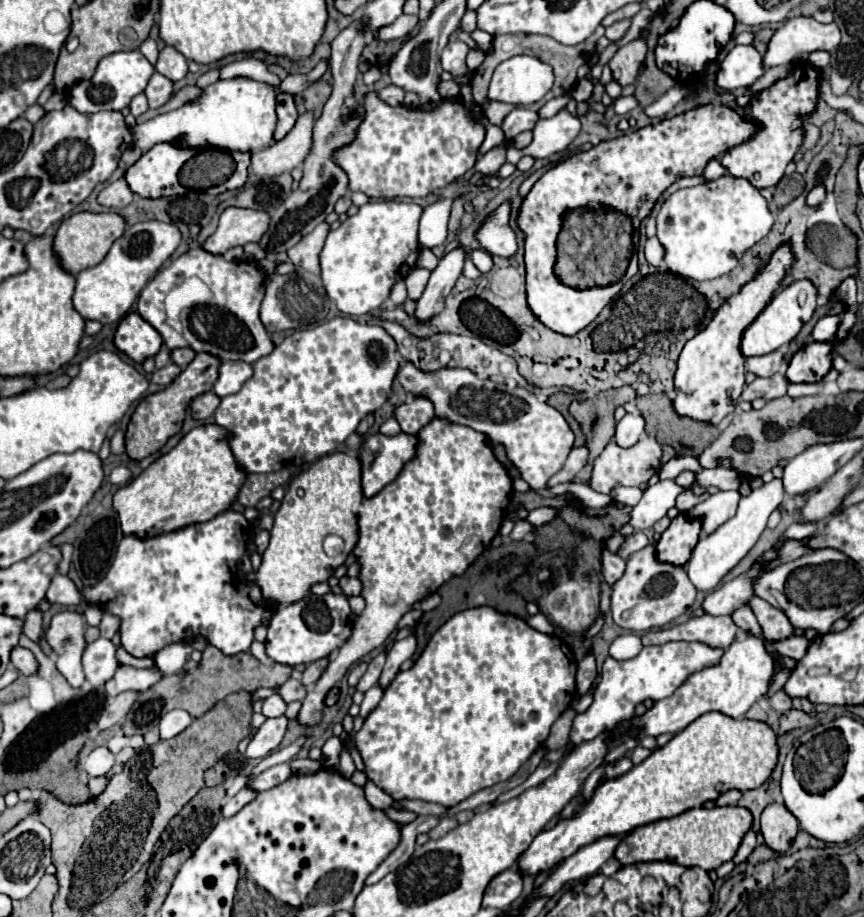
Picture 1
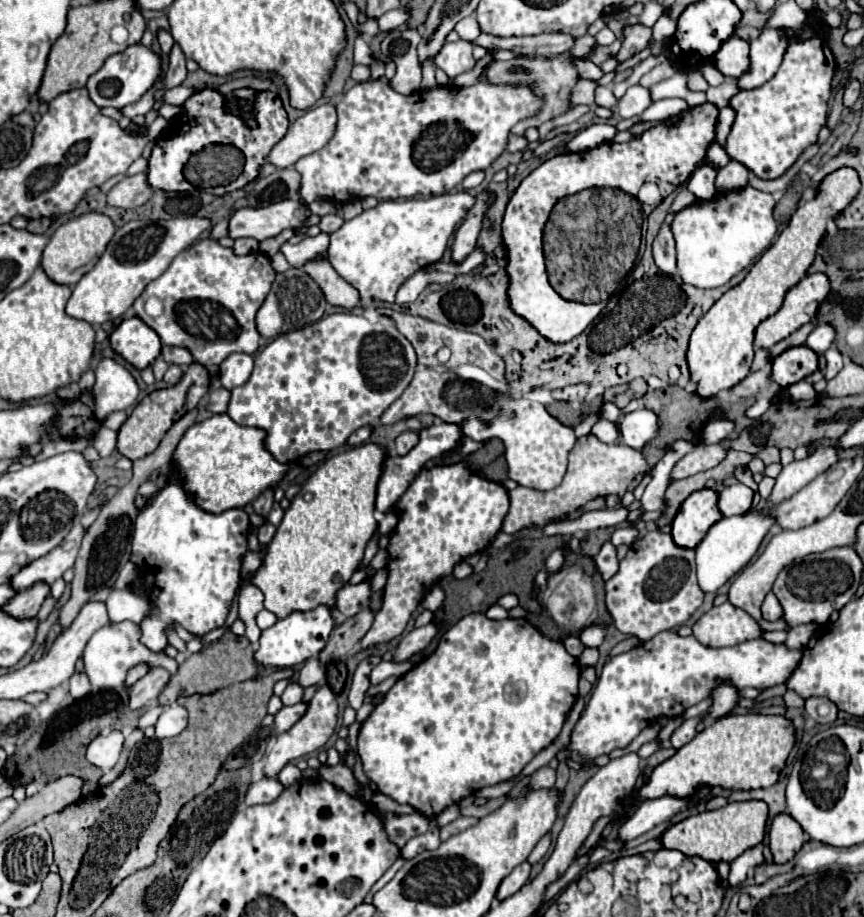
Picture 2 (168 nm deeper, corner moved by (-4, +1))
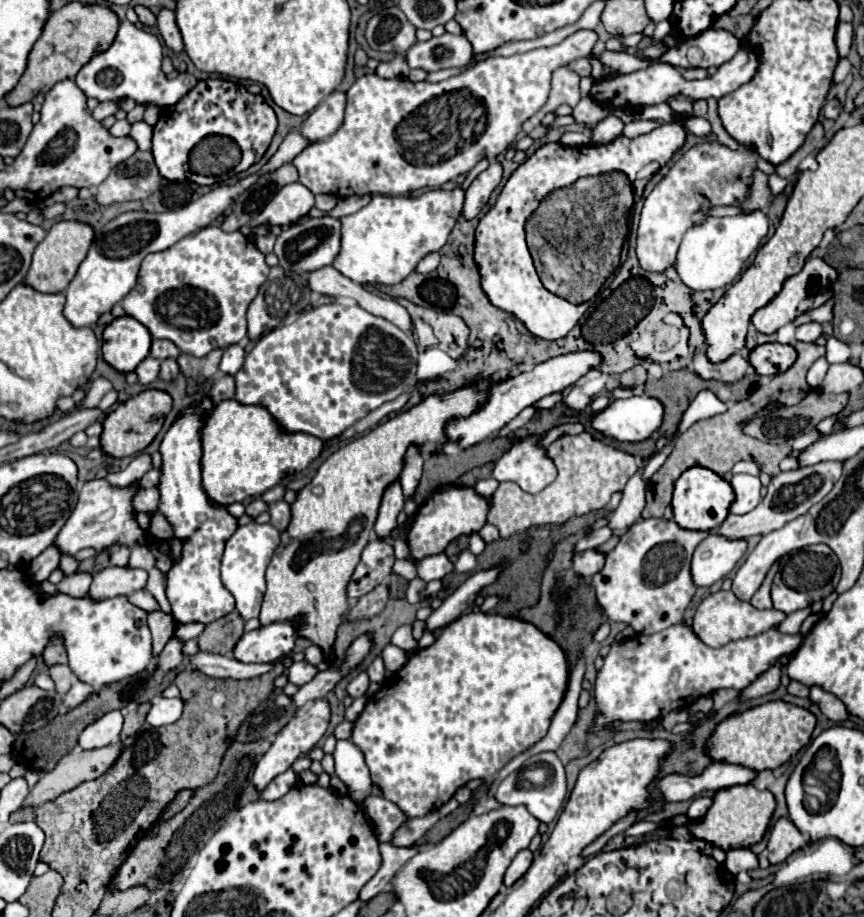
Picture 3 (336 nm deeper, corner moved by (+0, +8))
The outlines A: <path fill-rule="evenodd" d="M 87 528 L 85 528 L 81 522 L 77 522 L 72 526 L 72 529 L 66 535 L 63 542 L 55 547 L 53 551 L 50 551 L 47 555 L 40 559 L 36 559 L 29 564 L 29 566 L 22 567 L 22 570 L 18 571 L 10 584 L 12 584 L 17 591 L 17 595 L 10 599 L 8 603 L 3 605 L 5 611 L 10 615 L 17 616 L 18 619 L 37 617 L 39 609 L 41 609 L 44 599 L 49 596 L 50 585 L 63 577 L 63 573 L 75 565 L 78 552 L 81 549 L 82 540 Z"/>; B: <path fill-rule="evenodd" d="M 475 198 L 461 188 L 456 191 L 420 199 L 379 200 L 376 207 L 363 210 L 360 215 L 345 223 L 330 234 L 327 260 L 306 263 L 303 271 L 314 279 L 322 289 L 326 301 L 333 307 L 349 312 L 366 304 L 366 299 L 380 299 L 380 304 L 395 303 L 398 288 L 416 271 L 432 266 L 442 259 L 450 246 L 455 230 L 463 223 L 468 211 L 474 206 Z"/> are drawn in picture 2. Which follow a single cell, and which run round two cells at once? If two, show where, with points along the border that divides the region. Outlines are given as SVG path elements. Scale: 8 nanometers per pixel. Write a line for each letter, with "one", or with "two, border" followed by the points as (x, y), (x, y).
A: two, border (49, 585), (43, 580), (38, 580), (29, 587), (19, 591)
B: two, border (328, 259), (331, 266), (359, 292), (360, 300), (363, 303)

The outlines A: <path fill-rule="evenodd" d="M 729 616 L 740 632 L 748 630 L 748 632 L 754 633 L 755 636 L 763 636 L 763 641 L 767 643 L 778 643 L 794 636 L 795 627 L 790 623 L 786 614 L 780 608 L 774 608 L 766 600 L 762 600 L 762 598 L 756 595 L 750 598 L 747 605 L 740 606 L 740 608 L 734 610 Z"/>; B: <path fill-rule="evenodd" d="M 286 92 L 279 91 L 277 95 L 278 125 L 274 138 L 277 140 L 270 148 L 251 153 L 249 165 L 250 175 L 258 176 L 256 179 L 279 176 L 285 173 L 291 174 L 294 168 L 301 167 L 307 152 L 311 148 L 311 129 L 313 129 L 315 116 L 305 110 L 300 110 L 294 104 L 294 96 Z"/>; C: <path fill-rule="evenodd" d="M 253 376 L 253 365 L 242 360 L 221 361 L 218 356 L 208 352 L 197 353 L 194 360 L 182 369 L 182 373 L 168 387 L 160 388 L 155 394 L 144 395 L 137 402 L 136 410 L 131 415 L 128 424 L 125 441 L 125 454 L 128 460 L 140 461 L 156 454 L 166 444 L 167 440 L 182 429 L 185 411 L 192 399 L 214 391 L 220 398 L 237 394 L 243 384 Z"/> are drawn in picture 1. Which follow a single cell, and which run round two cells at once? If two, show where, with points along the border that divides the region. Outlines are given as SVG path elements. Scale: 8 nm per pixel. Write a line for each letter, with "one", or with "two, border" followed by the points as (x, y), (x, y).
A: two, border (748, 604), (757, 620), (761, 635)
B: two, border (300, 110), (294, 125), (283, 137), (277, 140)
C: two, border (221, 361), (217, 378), (212, 386), (213, 390)

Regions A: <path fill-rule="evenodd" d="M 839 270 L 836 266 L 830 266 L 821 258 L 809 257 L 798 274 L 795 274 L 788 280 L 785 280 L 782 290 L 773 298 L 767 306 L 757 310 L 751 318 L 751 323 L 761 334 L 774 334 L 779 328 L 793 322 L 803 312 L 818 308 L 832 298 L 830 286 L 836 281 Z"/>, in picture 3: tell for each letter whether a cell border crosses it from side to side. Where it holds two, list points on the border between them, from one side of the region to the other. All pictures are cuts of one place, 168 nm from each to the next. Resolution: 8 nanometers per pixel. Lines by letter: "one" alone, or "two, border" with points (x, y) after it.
A: one

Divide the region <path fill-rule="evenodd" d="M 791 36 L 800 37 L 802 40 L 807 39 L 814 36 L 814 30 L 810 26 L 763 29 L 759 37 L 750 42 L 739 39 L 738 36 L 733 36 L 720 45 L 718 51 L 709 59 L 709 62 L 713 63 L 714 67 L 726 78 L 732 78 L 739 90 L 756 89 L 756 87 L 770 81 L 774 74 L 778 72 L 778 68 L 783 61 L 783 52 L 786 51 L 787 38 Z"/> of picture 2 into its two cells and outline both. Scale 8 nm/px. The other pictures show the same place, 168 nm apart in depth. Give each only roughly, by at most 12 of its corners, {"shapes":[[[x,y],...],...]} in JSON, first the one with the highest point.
{"shapes":[[[810,26],[761,30],[749,42],[739,90],[770,81],[782,64],[787,38],[814,36]],[[733,36],[709,62],[736,80],[750,65],[749,42]]]}

